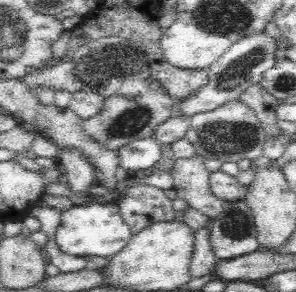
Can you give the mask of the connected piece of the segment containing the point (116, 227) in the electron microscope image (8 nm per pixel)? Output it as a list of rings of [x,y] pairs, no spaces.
[[[116,202],[89,203],[85,206],[72,206],[62,213],[62,221],[56,229],[56,241],[62,251],[83,257],[109,258],[122,251],[132,237],[130,228],[124,223]]]

